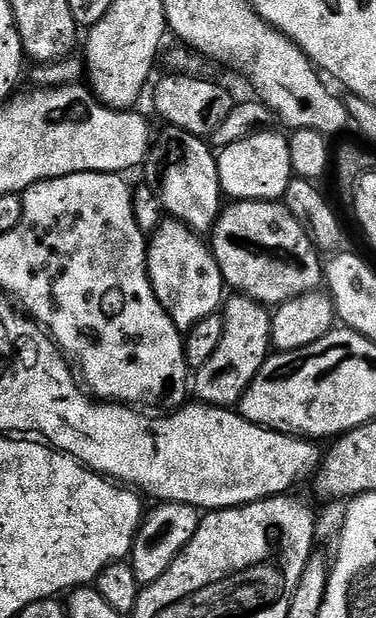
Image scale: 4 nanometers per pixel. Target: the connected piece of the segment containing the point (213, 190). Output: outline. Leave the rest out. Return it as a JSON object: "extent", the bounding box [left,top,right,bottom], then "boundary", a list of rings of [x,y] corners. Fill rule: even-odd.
{"extent":[161,131,223,234],"boundary":[[[174,131],[172,135],[173,149],[170,150],[169,161],[161,172],[161,207],[172,219],[187,225],[191,231],[198,234],[212,233],[223,211],[217,156],[202,137],[178,131]]]}

